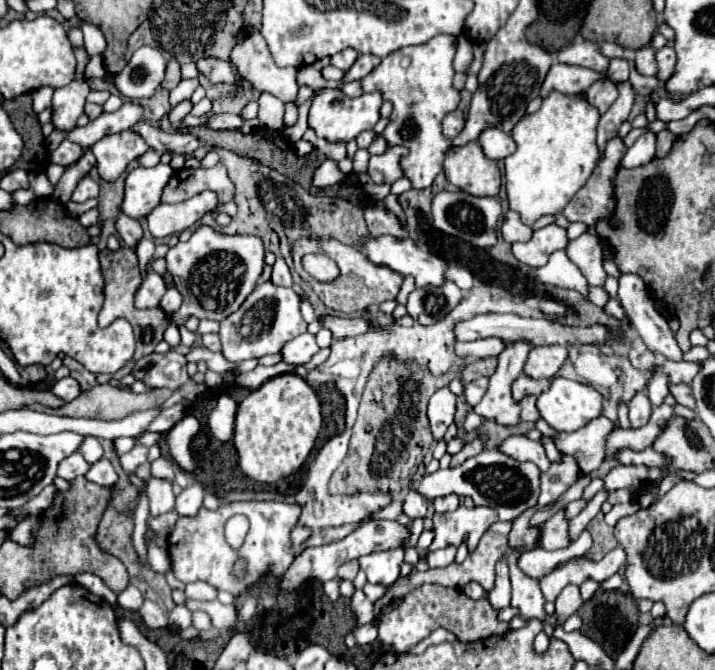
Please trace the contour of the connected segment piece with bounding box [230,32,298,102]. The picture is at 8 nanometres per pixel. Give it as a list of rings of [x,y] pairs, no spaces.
[[[256,32],[248,34],[232,50],[232,62],[240,74],[260,92],[270,92],[282,102],[296,102],[298,82],[296,68],[280,68],[274,64],[264,38]]]

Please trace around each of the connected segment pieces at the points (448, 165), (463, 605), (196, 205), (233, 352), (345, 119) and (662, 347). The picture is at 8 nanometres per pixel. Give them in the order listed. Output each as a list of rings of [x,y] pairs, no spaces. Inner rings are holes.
[[[476,140],[446,152],[444,174],[448,182],[472,196],[496,196],[502,184],[496,162],[484,156]]]
[[[422,584],[410,590],[390,612],[384,612],[378,620],[378,640],[390,646],[394,652],[408,652],[418,642],[430,636],[436,628],[446,628],[454,632],[460,642],[476,642],[490,636],[502,636],[508,632],[508,624],[498,620],[498,610],[490,606],[488,598],[470,600],[462,590],[444,588],[440,584]]]
[[[202,192],[178,204],[160,204],[148,214],[148,230],[154,238],[180,234],[196,224],[208,210],[218,204],[214,192]]]
[[[266,282],[254,288],[254,292],[246,298],[238,312],[230,314],[226,320],[220,322],[218,336],[222,342],[224,358],[230,362],[240,362],[280,352],[286,342],[304,334],[306,328],[308,324],[300,314],[298,294],[292,288],[282,288],[274,286],[272,282]]]
[[[322,88],[322,90],[318,90],[318,94],[310,106],[308,124],[320,138],[324,138],[328,142],[350,142],[360,132],[372,130],[376,126],[376,122],[380,120],[382,102],[384,100],[382,100],[380,92],[370,92],[370,94],[362,94],[358,98],[348,98],[338,88]]]
[[[620,274],[618,278],[618,298],[620,298],[620,304],[622,308],[626,310],[626,316],[632,324],[632,328],[636,330],[636,334],[644,340],[644,344],[656,354],[656,356],[664,356],[666,360],[682,360],[682,350],[674,338],[674,332],[670,330],[666,318],[656,312],[654,308],[654,300],[644,284],[644,280],[640,280],[640,276],[636,274]]]

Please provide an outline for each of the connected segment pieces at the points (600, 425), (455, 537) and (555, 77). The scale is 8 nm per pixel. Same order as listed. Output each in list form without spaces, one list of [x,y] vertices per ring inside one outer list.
[[[598,416],[576,432],[556,432],[556,436],[552,436],[552,442],[556,444],[556,440],[564,440],[562,452],[578,462],[582,474],[590,474],[604,460],[604,440],[610,430],[612,422],[606,416]]]
[[[460,506],[454,512],[434,514],[434,542],[430,550],[444,546],[460,546],[464,536],[468,536],[468,550],[474,550],[482,534],[498,520],[496,510],[486,506],[476,506],[472,510]]]
[[[554,62],[552,68],[546,74],[546,80],[542,84],[540,96],[546,98],[552,90],[556,90],[560,94],[566,94],[566,96],[576,96],[576,94],[584,92],[592,82],[596,82],[600,78],[602,78],[602,74],[598,74],[594,70]]]

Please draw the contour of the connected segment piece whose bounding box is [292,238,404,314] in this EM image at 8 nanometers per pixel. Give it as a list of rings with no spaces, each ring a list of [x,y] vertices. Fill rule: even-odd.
[[[304,238],[304,240],[296,240],[294,248],[292,248],[292,258],[294,258],[294,268],[296,272],[300,274],[300,278],[304,282],[310,284],[310,288],[314,290],[314,294],[332,310],[336,312],[342,312],[342,314],[354,314],[354,312],[362,312],[364,308],[368,308],[370,304],[380,304],[380,302],[386,302],[386,300],[394,300],[400,286],[402,286],[402,276],[392,272],[390,268],[384,268],[384,266],[374,266],[366,260],[366,256],[354,248],[354,246],[346,246],[346,244],[340,244],[338,240],[332,240],[332,238]],[[310,252],[318,252],[318,254],[324,254],[328,258],[332,258],[338,268],[340,268],[340,278],[334,280],[332,284],[324,284],[324,282],[316,282],[304,268],[302,268],[302,256],[304,254],[310,254]]]

